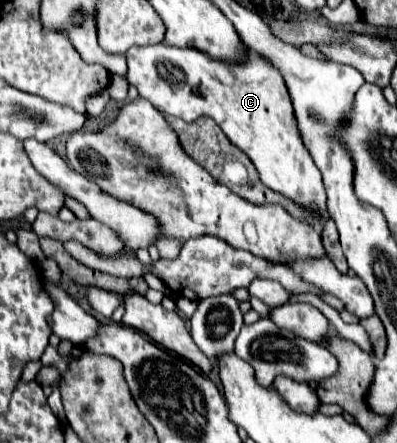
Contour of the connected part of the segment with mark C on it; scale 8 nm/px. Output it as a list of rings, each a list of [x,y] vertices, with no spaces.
[[[147,45],[147,47],[131,47],[127,51],[127,81],[139,91],[143,99],[147,99],[157,111],[165,115],[179,117],[187,123],[199,119],[199,117],[211,117],[221,131],[227,135],[227,139],[239,147],[255,165],[255,169],[261,175],[261,183],[269,187],[275,193],[281,193],[285,199],[291,199],[299,207],[315,207],[319,213],[319,219],[315,223],[317,229],[323,229],[325,221],[329,219],[327,205],[325,205],[325,189],[319,175],[319,169],[315,163],[311,163],[311,155],[307,155],[307,149],[303,147],[295,123],[295,113],[291,105],[291,97],[285,85],[285,79],[279,75],[279,71],[271,65],[269,59],[263,59],[263,55],[247,49],[247,59],[243,63],[225,63],[215,61],[207,53],[197,51],[193,47],[171,47],[171,45]]]

